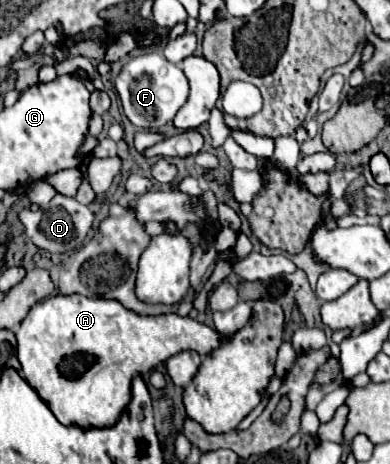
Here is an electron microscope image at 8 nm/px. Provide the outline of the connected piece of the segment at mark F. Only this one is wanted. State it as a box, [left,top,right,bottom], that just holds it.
[115,53,189,129]

